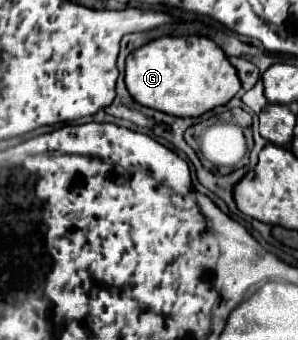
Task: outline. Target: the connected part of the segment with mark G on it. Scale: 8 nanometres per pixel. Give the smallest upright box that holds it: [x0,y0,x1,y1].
[126,37,240,117]

